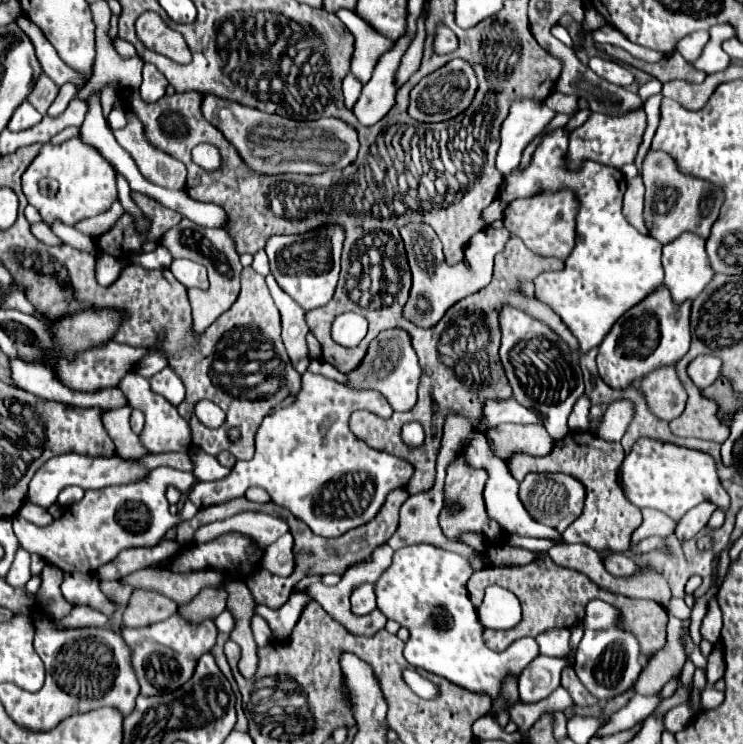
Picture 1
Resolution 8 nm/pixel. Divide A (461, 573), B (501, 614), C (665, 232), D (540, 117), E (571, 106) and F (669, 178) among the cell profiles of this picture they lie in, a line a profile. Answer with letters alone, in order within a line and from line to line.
A
B
C F
D
E

